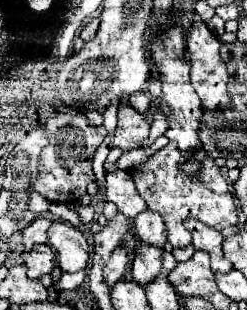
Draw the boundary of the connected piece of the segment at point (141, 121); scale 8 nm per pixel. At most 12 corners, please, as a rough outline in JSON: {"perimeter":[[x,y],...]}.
{"perimeter":[[119,104],[119,124],[109,148],[141,148],[149,122]]}

